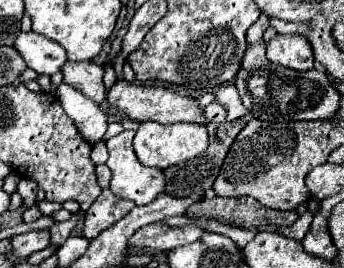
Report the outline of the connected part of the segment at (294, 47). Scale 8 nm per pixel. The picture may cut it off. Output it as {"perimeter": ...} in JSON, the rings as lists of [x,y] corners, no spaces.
{"perimeter":[[[276,35],[266,43],[266,57],[270,63],[294,71],[308,71],[314,67],[312,49],[304,35]]]}

